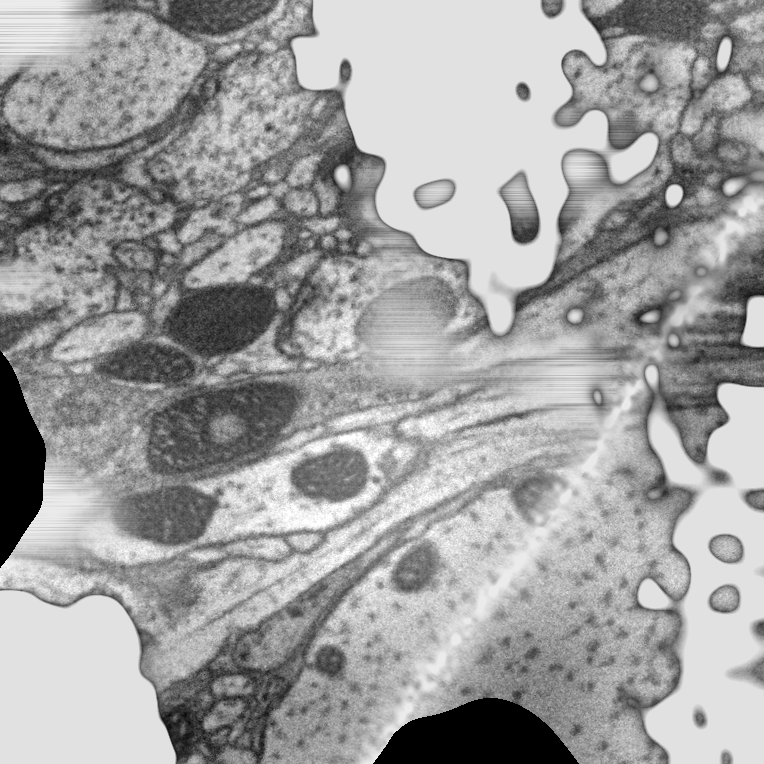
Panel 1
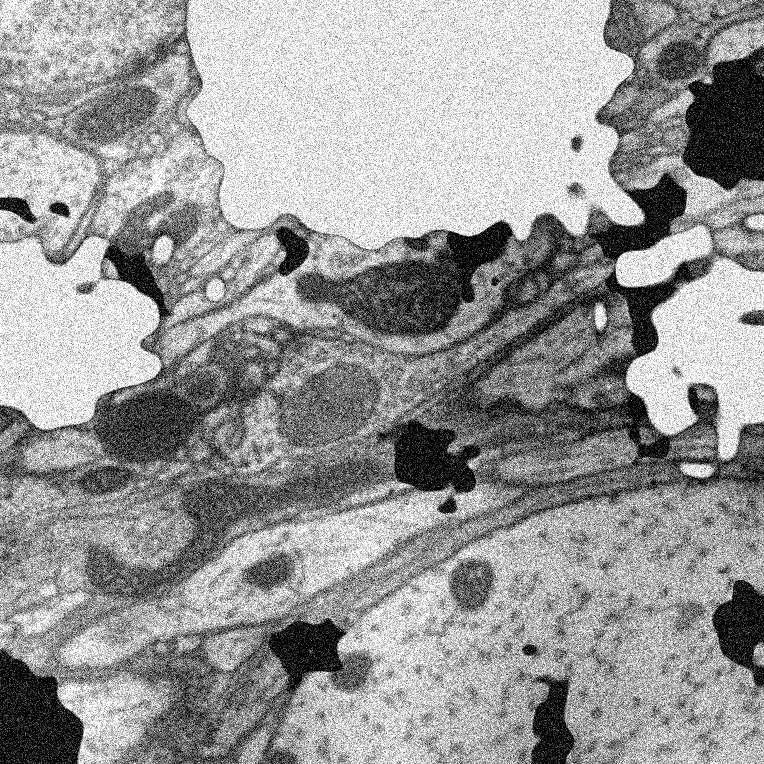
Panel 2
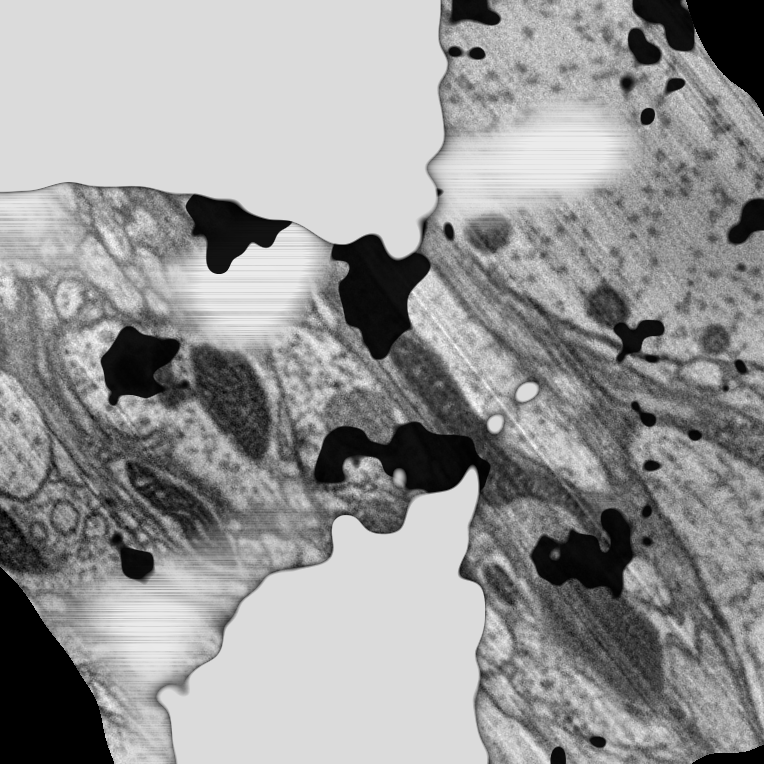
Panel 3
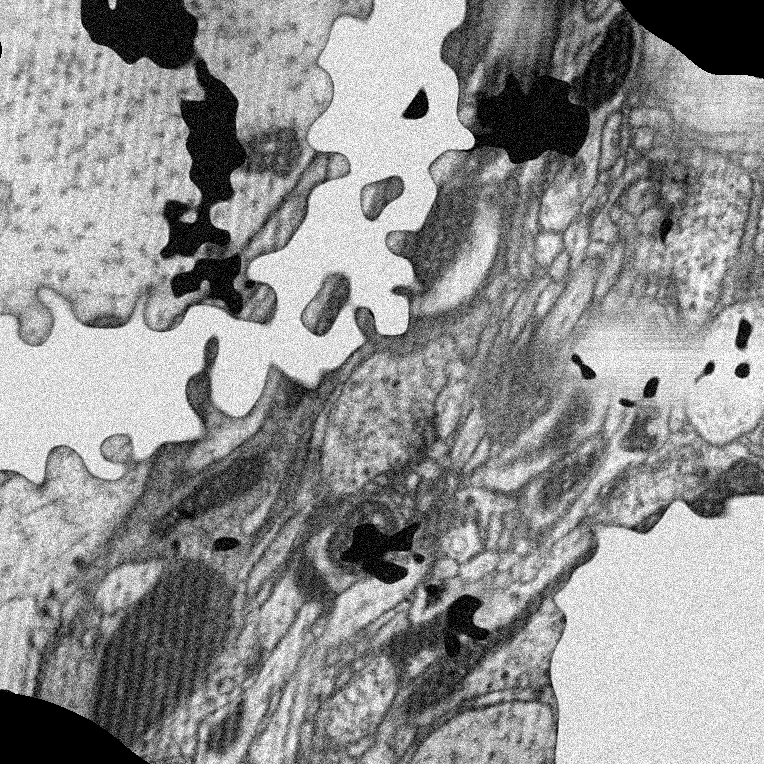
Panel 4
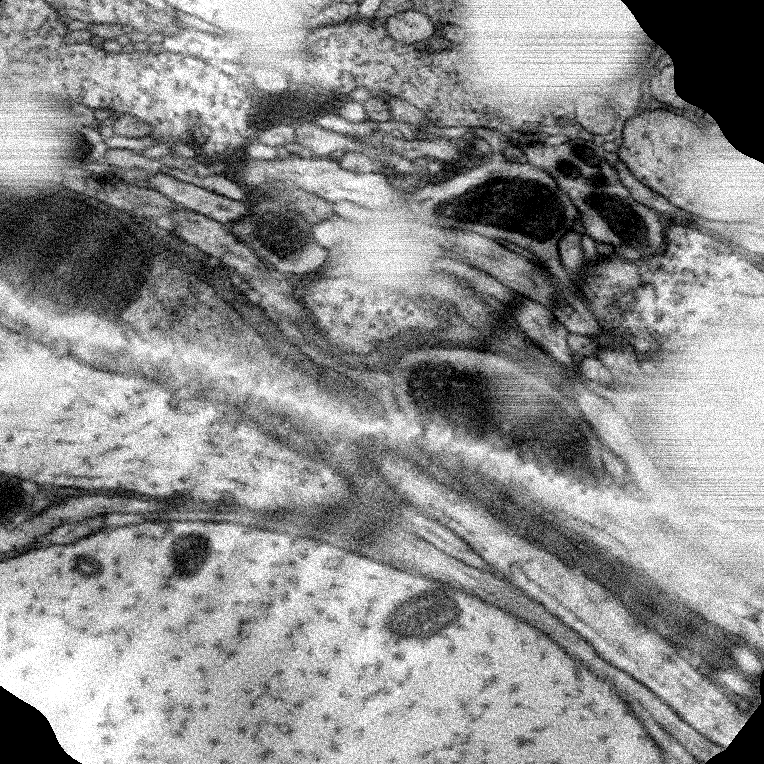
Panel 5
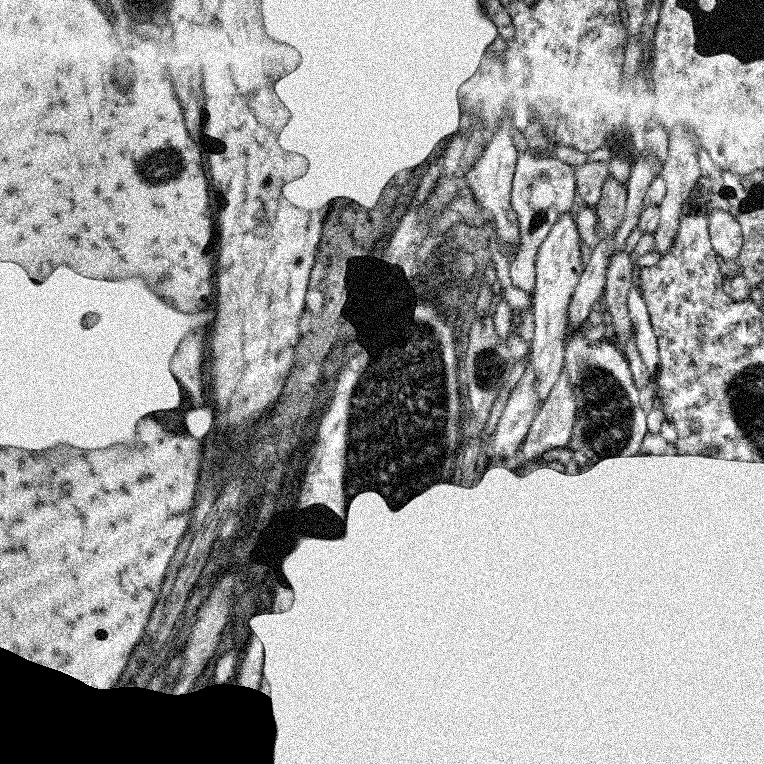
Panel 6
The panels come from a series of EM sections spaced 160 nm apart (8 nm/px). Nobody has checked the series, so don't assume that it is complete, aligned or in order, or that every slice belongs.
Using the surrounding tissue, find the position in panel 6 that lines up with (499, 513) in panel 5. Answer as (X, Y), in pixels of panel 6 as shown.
(299, 458)

